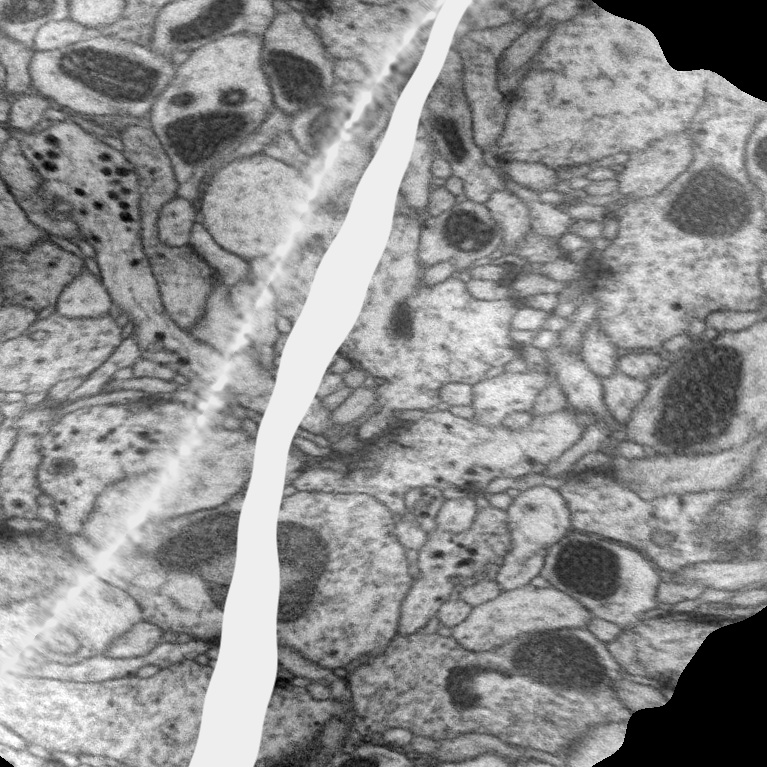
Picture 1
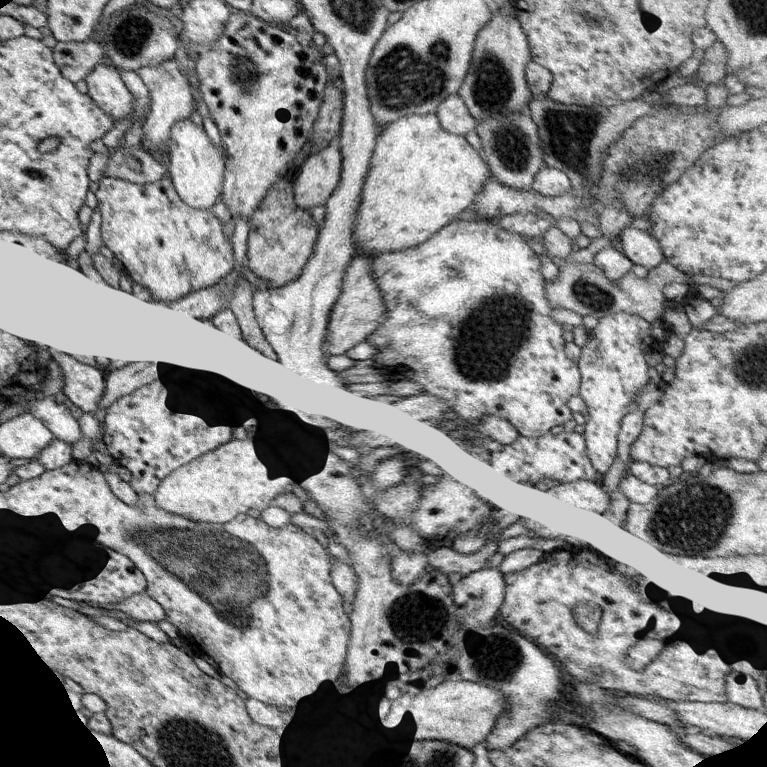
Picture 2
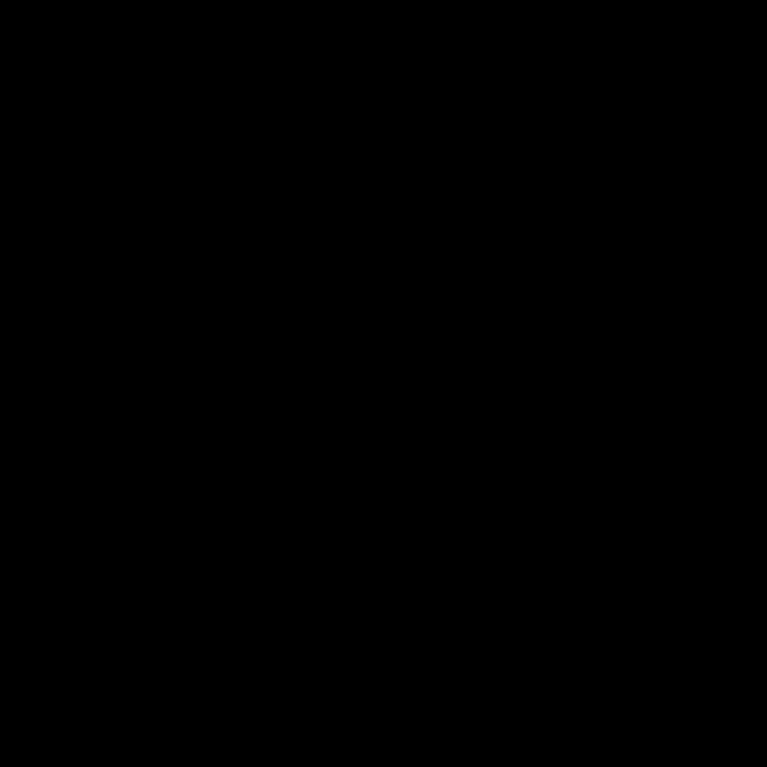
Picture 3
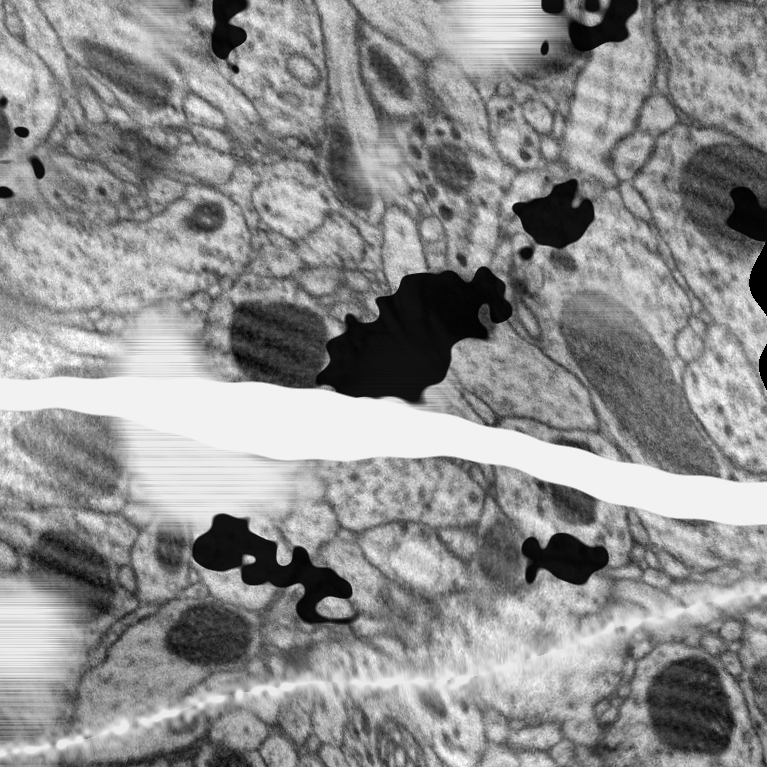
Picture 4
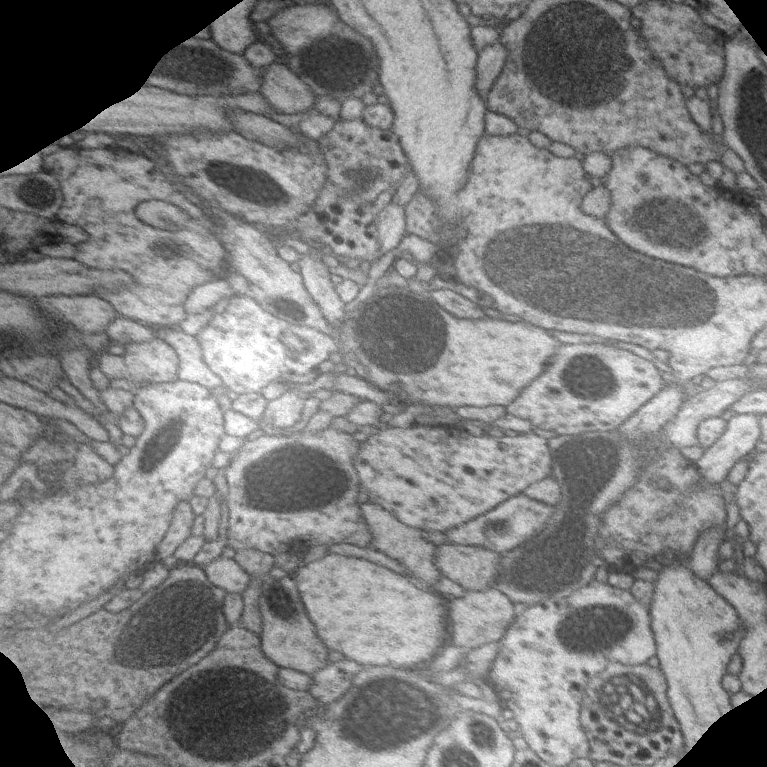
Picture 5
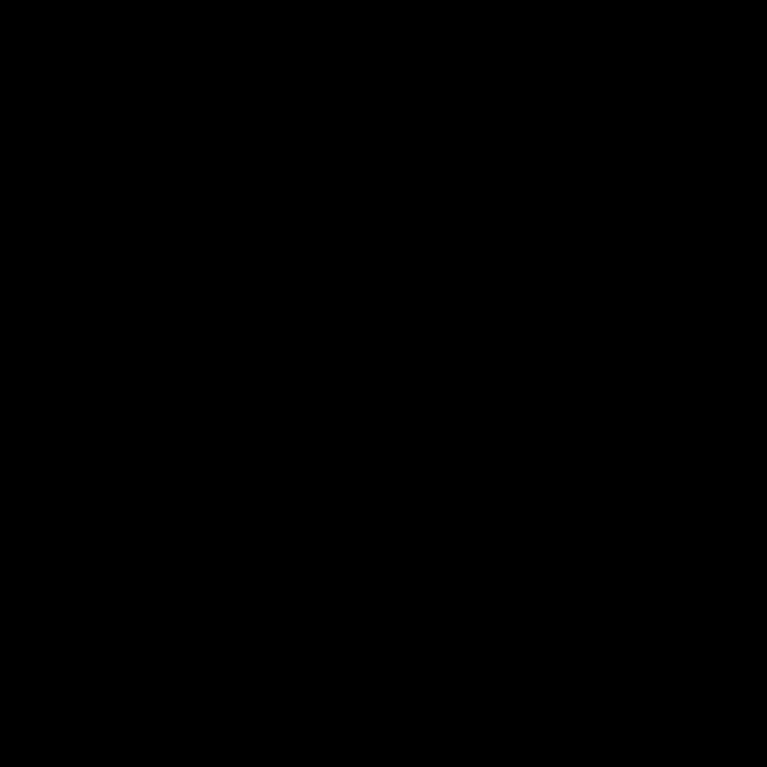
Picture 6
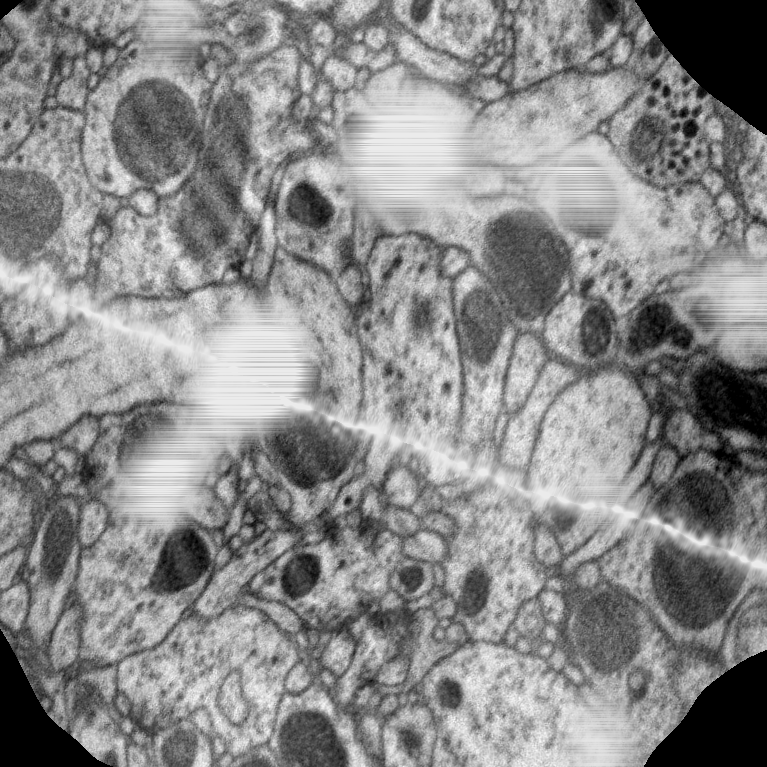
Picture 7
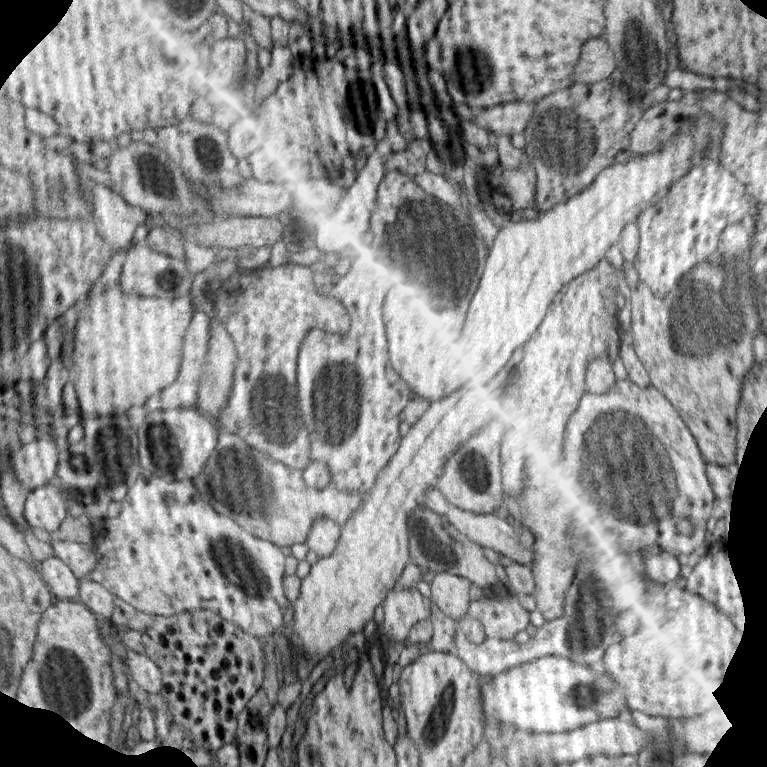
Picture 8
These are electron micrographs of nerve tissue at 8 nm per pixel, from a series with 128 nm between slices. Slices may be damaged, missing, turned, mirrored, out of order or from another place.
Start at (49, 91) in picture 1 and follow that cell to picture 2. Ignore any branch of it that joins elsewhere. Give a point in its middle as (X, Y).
(344, 5)

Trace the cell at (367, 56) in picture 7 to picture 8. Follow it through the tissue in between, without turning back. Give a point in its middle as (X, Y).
(501, 616)

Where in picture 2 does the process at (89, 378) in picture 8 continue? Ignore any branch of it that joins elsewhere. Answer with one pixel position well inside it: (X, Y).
(411, 186)

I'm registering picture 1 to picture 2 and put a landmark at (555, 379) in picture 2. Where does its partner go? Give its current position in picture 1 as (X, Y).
(475, 317)

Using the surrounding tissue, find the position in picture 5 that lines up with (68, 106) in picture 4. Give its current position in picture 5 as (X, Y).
(20, 409)

